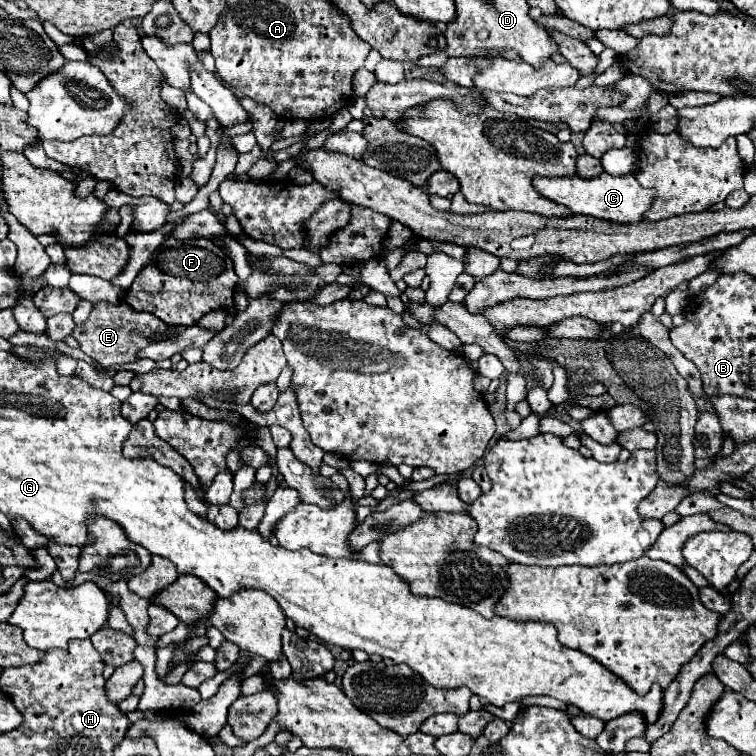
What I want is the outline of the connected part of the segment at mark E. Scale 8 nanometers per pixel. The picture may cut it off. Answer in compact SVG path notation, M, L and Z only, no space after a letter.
M95 303L89 319L81 327L75 327L73 337L79 341L85 355L93 357L103 367L111 367L137 361L137 351L141 351L141 347L147 347L149 343L157 343L167 327L169 325L161 323L155 315L133 311L133 307L129 305Z

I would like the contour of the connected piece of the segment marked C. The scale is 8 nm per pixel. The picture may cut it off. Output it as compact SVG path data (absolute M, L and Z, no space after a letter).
M601 173L593 179L581 179L577 175L573 177L535 177L533 187L547 199L553 199L565 207L569 207L573 213L581 215L593 215L615 223L639 223L645 217L645 211L653 205L653 189L643 189L633 175L619 175L613 177L609 173Z

